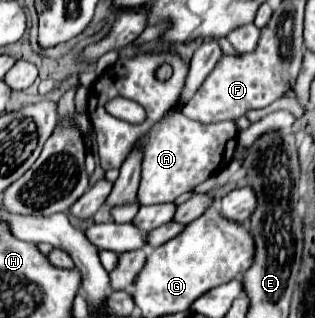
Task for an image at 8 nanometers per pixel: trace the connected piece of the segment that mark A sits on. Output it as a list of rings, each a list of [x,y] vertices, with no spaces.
[[[178,112],[154,124],[154,128],[142,140],[138,140],[138,144],[144,144],[142,180],[138,190],[140,206],[174,202],[184,192],[194,190],[198,184],[206,182],[210,176],[226,168],[226,164],[232,160],[236,152],[238,126],[234,120],[200,124],[188,120]]]

